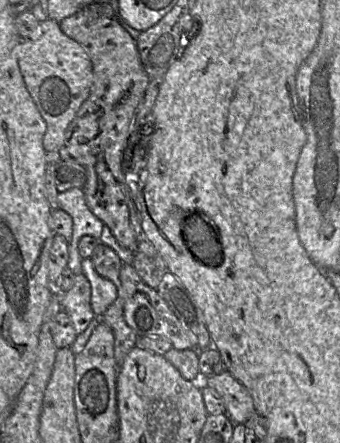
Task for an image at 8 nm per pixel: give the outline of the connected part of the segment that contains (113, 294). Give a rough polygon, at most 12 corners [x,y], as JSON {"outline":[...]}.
{"outline":[[91,258],[81,262],[91,285],[91,308],[101,317],[117,298],[113,282]]}

